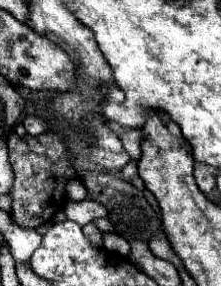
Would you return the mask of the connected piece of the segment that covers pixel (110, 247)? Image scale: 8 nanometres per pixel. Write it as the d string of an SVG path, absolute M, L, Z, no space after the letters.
M115 232L103 233L103 244L105 250L120 256L127 257L130 252L129 243Z

